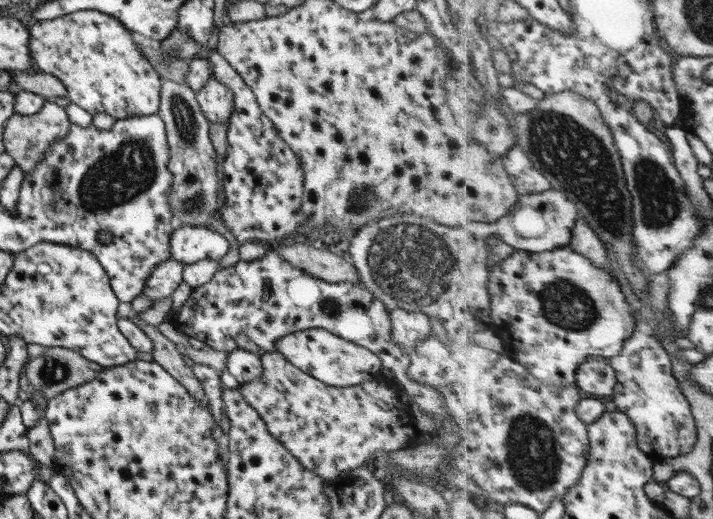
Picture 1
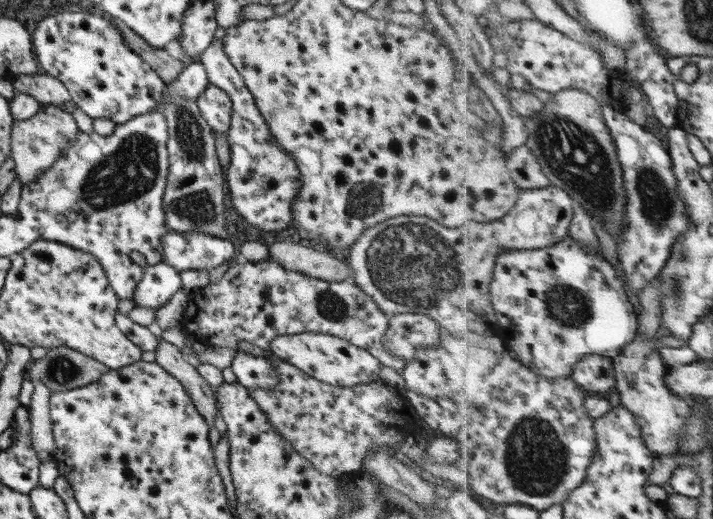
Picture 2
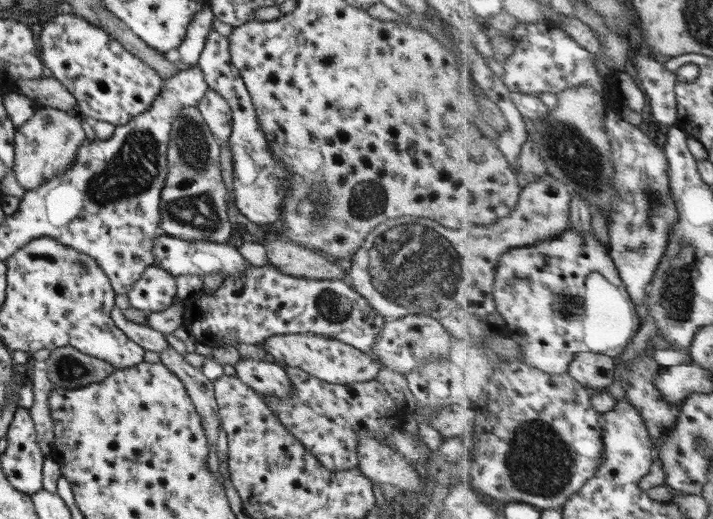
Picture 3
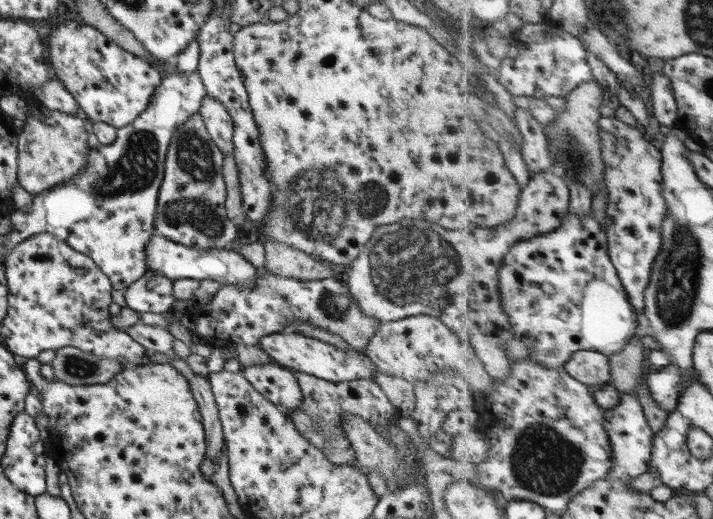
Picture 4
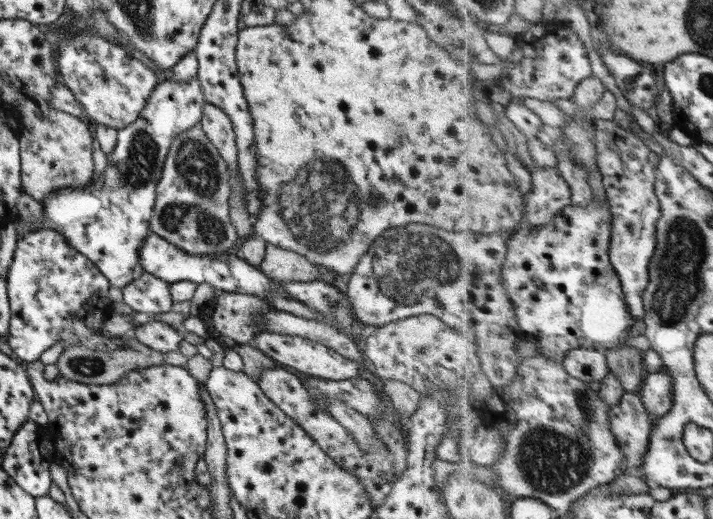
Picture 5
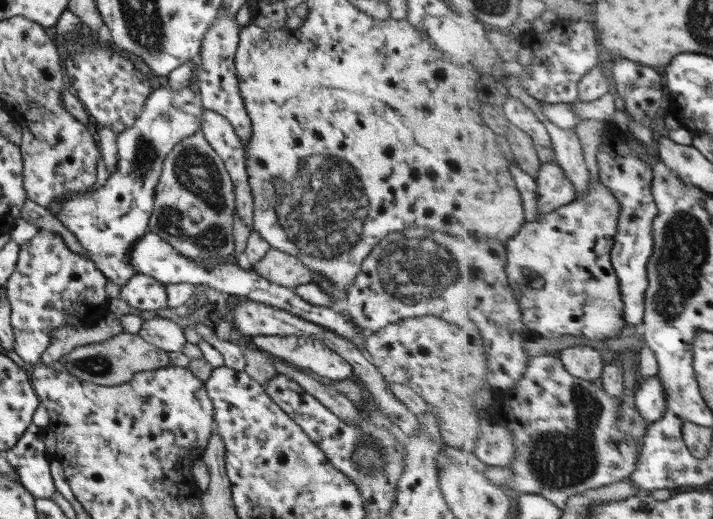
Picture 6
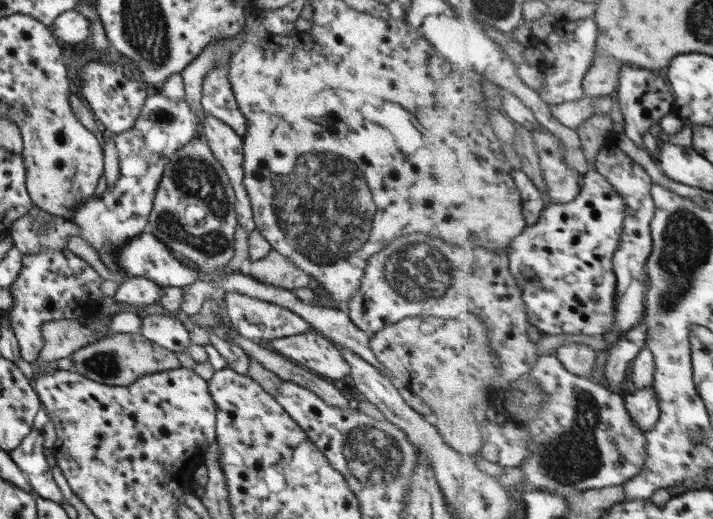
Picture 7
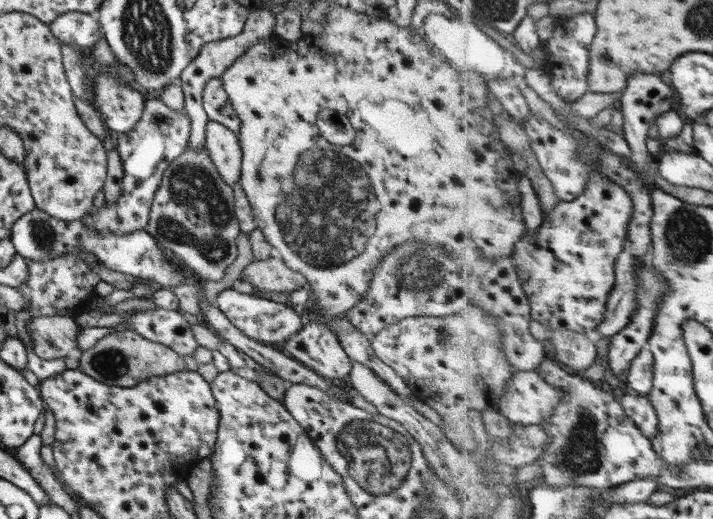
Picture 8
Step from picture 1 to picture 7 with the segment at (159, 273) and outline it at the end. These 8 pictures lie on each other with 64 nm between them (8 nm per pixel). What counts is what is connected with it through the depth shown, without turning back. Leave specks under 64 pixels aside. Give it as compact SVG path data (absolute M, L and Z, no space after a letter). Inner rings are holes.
M133 276L128 277L116 290L112 300L128 305L156 304L160 298L161 287L153 284L147 278Z

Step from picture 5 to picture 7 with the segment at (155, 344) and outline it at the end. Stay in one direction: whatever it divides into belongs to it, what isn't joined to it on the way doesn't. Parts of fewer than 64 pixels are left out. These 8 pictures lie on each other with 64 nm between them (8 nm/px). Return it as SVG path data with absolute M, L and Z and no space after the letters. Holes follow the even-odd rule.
M147 315L139 319L139 327L143 338L174 353L186 352L191 344L188 332L176 316Z

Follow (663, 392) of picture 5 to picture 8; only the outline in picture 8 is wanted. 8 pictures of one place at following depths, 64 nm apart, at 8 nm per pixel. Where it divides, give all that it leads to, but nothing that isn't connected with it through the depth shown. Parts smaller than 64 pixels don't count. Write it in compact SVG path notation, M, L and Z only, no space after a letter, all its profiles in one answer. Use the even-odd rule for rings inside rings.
M620 394L625 412L636 422L644 435L653 440L659 432L659 415L648 395L628 396Z

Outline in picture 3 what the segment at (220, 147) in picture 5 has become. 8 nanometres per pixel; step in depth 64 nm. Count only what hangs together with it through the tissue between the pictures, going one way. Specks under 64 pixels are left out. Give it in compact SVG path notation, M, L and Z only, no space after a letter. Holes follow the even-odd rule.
M208 88L196 107L218 144L227 145L231 130L230 108L222 96Z

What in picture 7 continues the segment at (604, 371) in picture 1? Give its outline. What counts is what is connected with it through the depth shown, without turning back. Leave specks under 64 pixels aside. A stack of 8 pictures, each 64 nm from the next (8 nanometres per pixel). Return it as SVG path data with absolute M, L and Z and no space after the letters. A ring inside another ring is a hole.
M569 343L559 347L557 357L569 372L591 378L597 368L597 350L583 343Z

